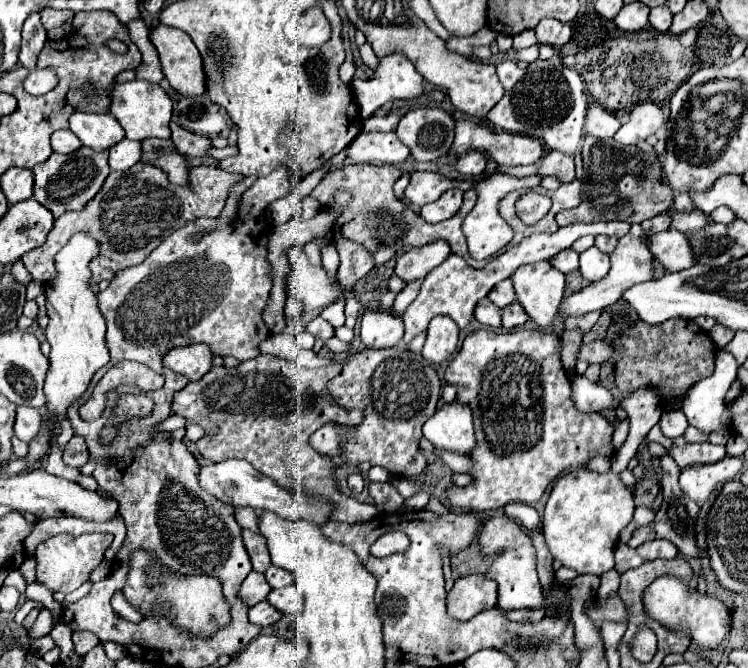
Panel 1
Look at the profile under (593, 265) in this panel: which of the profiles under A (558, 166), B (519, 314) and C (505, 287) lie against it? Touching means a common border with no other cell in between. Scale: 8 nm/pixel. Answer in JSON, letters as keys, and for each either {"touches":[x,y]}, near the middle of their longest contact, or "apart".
{"A":"apart","B":"apart","C":"apart"}

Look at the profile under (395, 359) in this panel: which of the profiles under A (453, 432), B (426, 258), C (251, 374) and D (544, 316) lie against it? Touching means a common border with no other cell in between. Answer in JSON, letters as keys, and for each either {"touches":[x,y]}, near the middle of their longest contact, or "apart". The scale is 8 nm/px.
{"A":{"touches":[426,421]},"B":"apart","C":{"touches":[338,402]},"D":"apart"}

